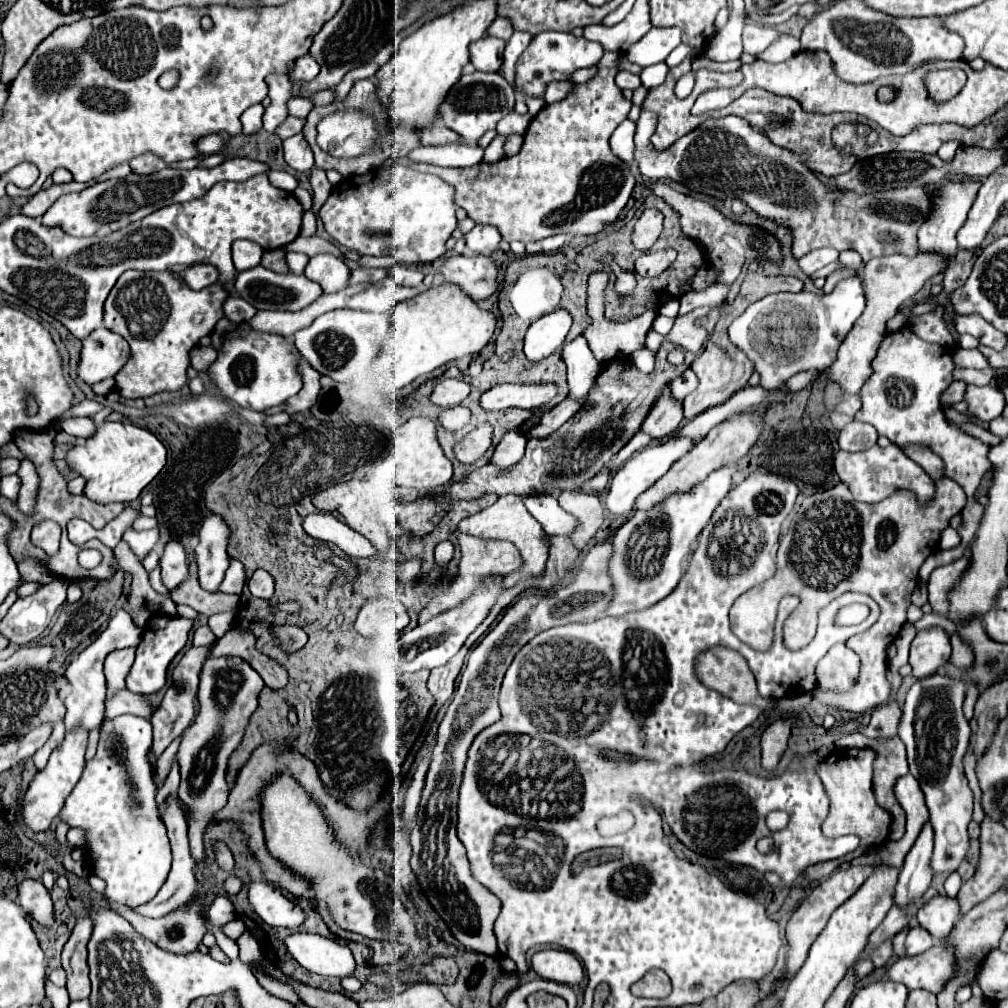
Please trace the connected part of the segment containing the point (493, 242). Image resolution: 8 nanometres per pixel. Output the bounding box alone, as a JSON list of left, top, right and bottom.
[464,224,502,256]

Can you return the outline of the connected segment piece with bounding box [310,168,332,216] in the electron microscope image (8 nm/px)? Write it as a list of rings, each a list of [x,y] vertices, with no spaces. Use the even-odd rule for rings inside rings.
[[[312,168],[312,178],[310,178],[310,184],[312,184],[312,192],[314,192],[314,206],[312,206],[312,212],[318,216],[320,208],[324,206],[324,202],[328,200],[330,196],[330,182],[326,178],[326,172],[318,170],[318,168]]]

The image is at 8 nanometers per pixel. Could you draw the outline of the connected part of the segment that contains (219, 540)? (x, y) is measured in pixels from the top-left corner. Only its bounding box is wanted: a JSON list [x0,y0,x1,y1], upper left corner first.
[196,514,230,592]

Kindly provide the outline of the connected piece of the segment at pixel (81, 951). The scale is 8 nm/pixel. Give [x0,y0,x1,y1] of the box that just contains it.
[62,918,92,1000]

